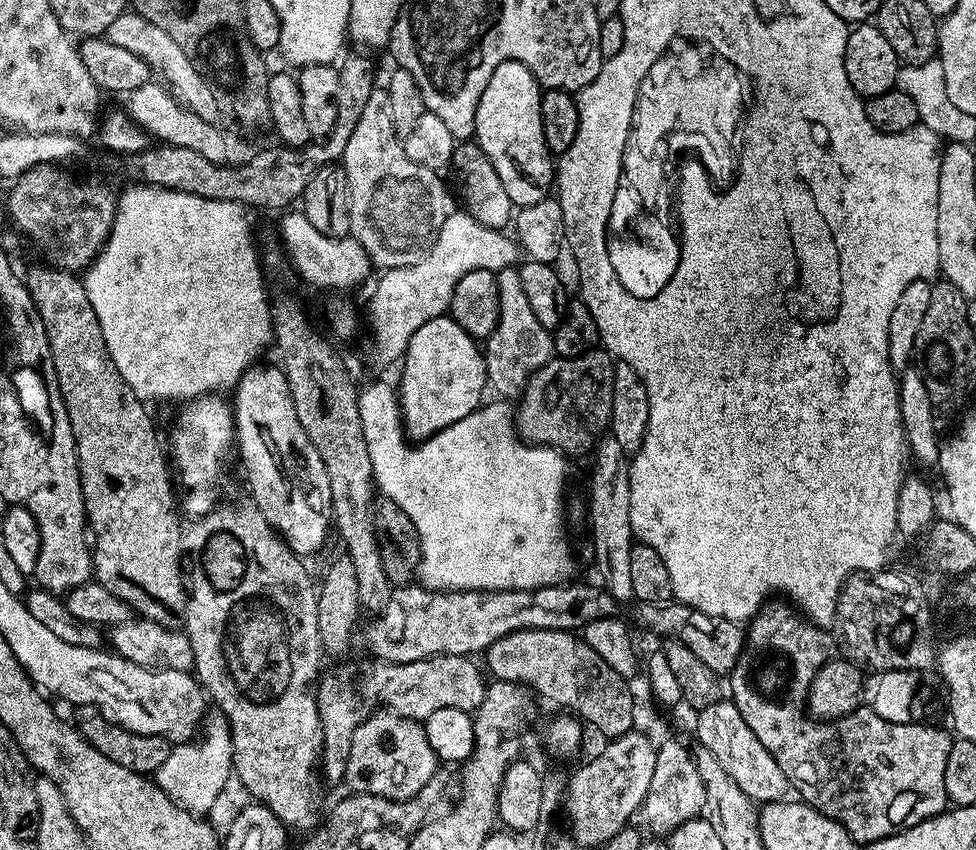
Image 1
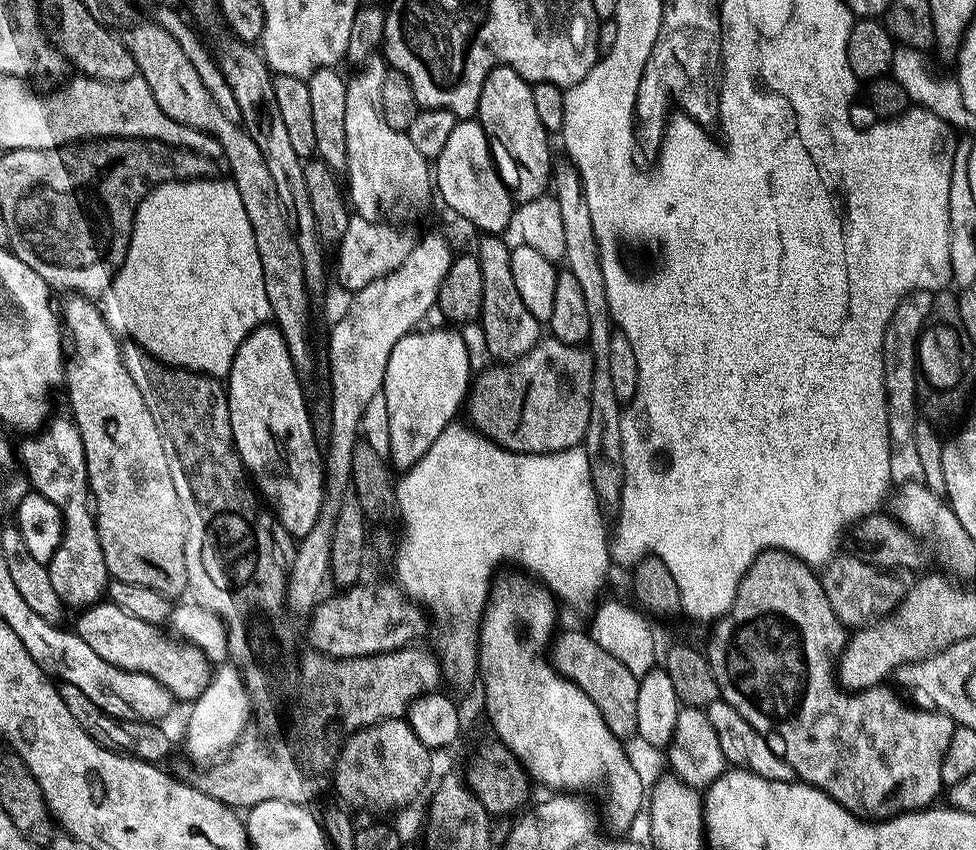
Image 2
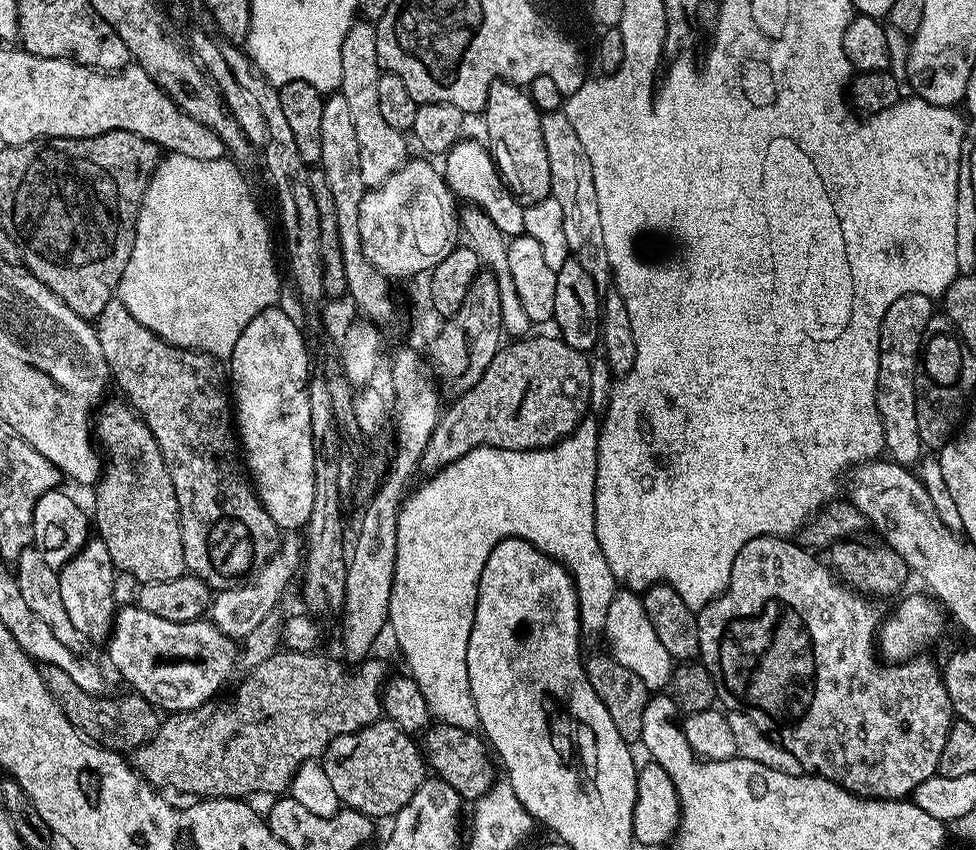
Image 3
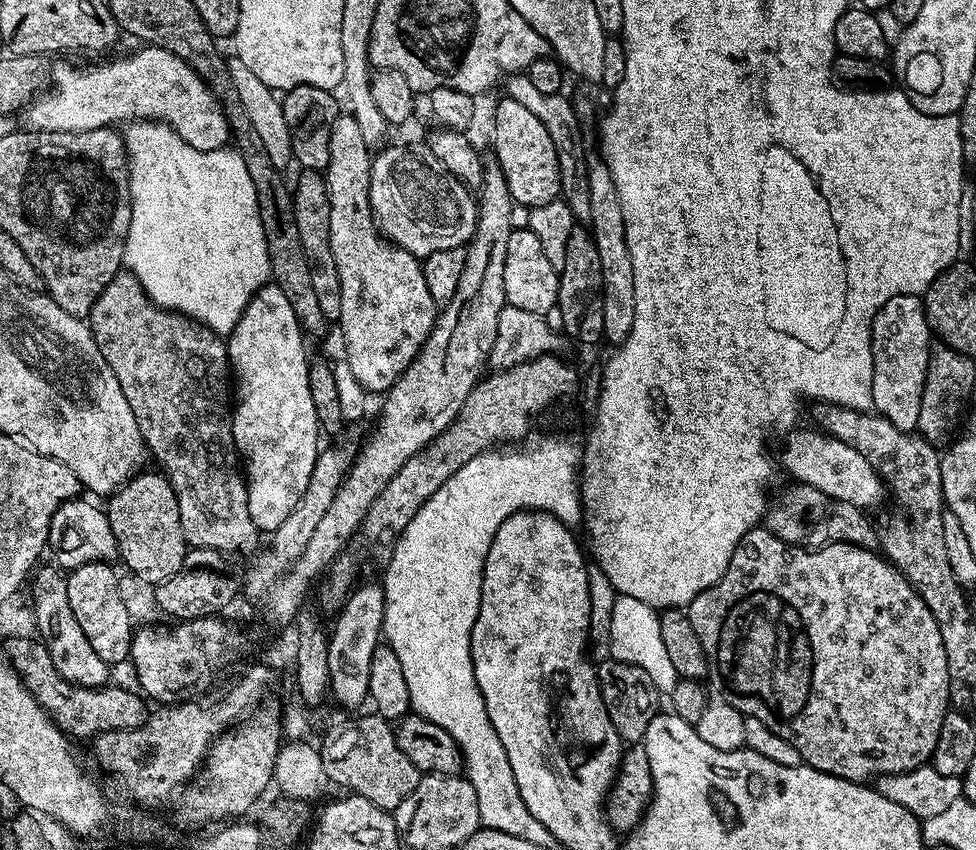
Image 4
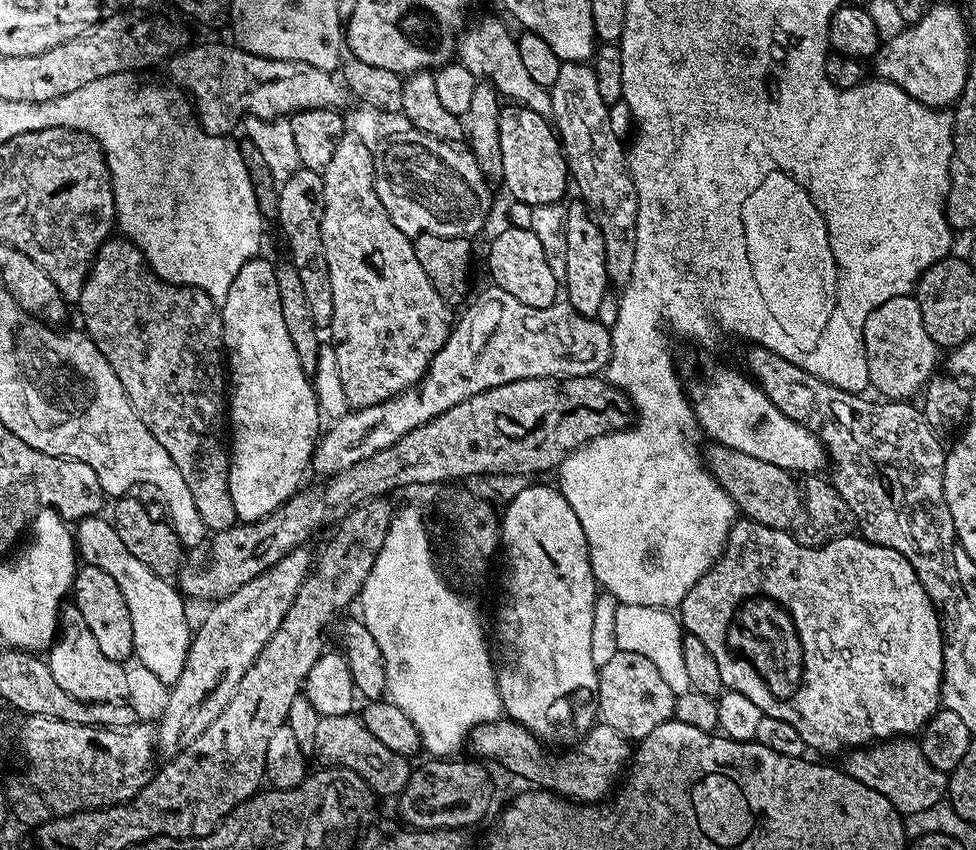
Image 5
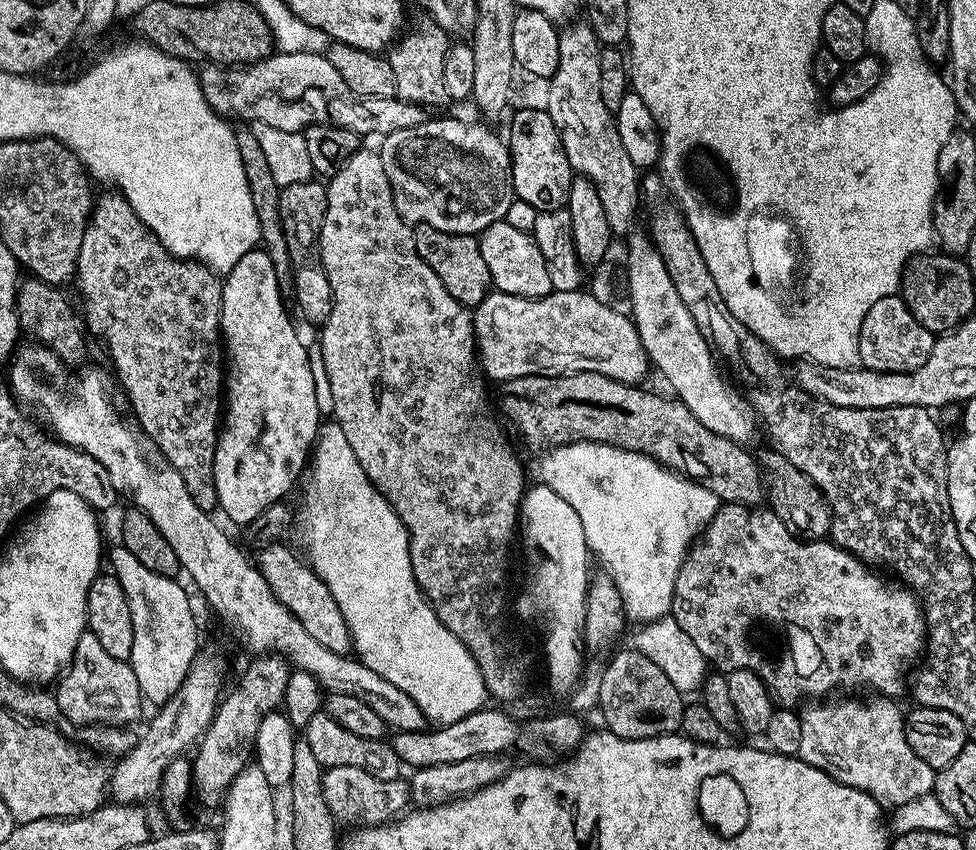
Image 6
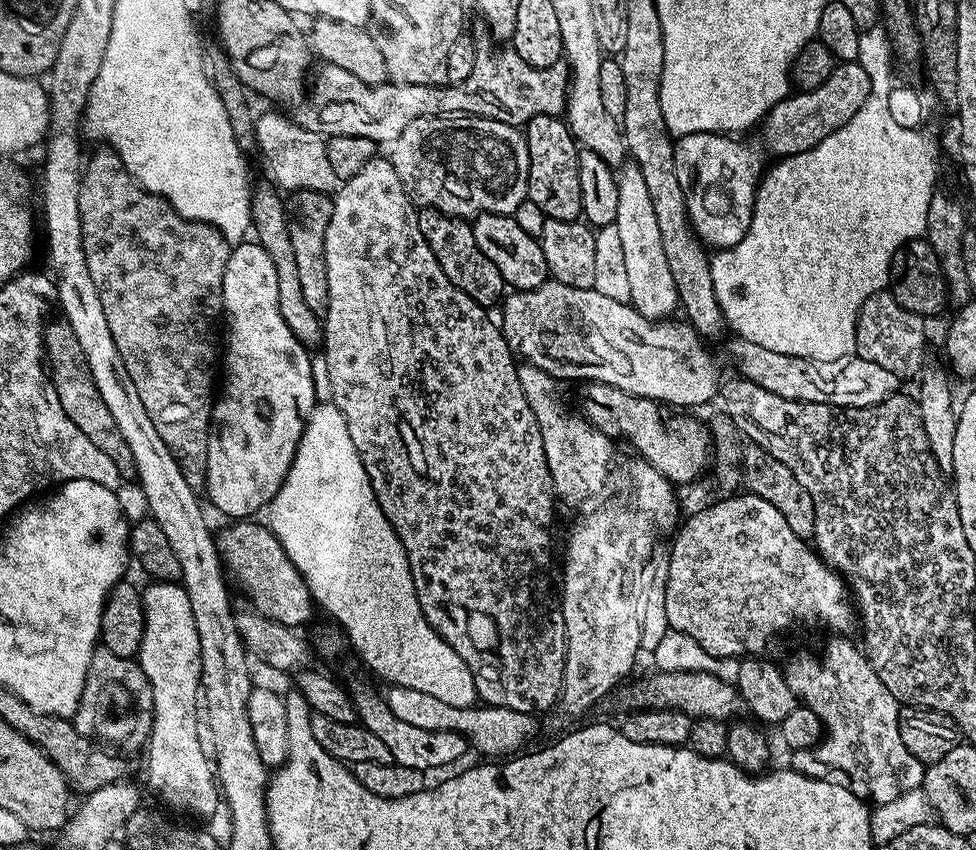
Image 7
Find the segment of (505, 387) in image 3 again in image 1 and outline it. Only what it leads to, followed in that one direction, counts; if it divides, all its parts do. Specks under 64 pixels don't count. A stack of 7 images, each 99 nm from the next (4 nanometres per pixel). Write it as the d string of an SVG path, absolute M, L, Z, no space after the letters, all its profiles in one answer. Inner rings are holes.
M603 350L571 358L553 358L542 365L523 387L520 409L516 412L515 431L519 439L529 445L555 448L565 454L587 453L602 432L596 407L600 404L604 418L612 414L612 369L610 357Z

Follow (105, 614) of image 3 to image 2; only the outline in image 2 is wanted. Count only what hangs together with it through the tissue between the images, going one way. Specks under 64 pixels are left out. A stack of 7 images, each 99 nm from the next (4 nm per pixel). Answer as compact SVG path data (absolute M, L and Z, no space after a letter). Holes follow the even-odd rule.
M67 415L64 416L58 417L57 420L49 419L42 430L24 438L20 448L18 444L18 460L31 487L50 502L60 506L64 537L60 539L58 550L54 550L46 567L60 603L69 609L83 610L101 603L110 577L106 562L102 558L94 512L90 507L88 467L82 438L75 423Z

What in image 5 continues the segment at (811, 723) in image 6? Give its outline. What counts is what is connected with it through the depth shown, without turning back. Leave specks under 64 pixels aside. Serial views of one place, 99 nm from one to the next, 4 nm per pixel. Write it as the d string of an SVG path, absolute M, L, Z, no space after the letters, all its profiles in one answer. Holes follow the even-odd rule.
M893 738L887 742L877 742L849 751L846 771L862 786L878 790L901 814L921 812L930 806L941 803L948 790L948 776L934 770L930 762L920 753L919 743L908 738Z

